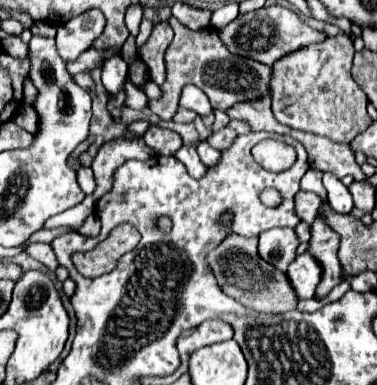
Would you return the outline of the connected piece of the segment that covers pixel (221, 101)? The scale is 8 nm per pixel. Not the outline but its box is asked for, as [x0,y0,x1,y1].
[150,16,272,120]

